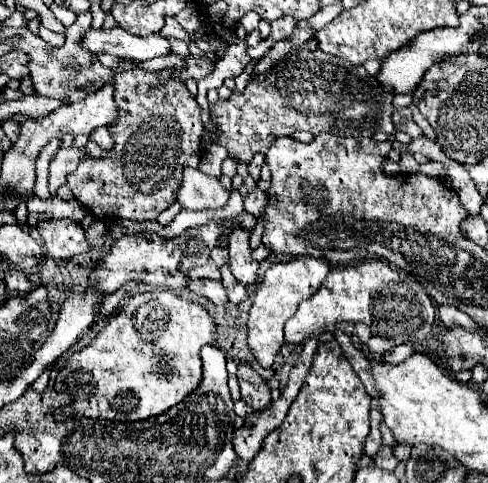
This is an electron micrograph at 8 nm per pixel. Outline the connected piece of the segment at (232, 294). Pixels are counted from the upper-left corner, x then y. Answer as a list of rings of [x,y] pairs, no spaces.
[[[225,264],[225,266],[221,266],[221,276],[223,276],[223,286],[225,286],[225,290],[227,290],[227,298],[229,298],[229,302],[231,304],[241,304],[245,298],[247,298],[247,290],[245,290],[245,286],[241,286],[235,278],[233,278],[233,274],[231,274],[231,270],[229,270],[229,266]]]

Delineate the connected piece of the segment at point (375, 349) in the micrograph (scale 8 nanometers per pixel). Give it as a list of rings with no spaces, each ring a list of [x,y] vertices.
[[[371,336],[371,338],[369,338],[369,342],[367,342],[369,352],[371,352],[371,354],[375,354],[375,356],[381,356],[383,352],[391,350],[393,346],[395,346],[395,342],[391,342],[391,340],[383,340],[383,338],[379,338],[379,336]]]

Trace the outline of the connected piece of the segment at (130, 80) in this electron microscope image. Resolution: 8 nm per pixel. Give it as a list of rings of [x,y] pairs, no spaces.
[[[135,68],[129,72],[115,74],[113,82],[117,90],[115,100],[119,104],[119,120],[109,126],[109,132],[115,138],[115,148],[109,150],[103,160],[85,158],[79,164],[79,168],[67,178],[67,186],[71,188],[75,200],[79,200],[83,208],[87,208],[101,220],[109,218],[127,218],[133,222],[155,220],[159,212],[177,202],[183,170],[187,166],[197,168],[201,160],[203,154],[201,146],[203,126],[199,116],[201,108],[185,88],[185,82],[177,82],[175,78],[165,76],[165,72],[161,72],[159,78],[153,82],[153,72]]]

